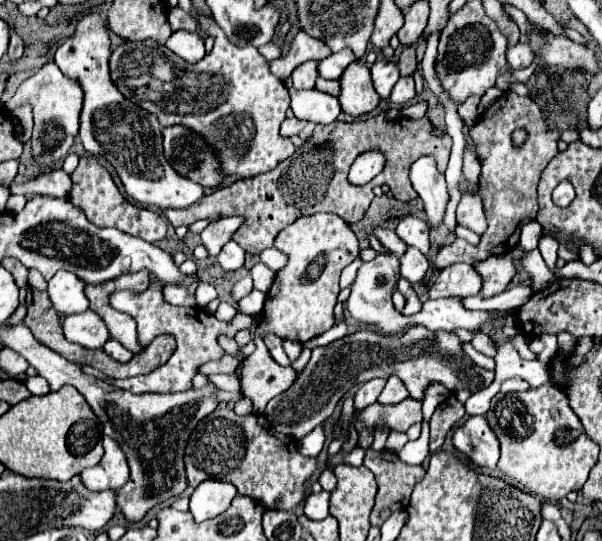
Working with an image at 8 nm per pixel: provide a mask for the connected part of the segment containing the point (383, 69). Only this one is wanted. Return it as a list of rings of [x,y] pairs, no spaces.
[[[378,60],[374,62],[374,66],[370,68],[372,72],[372,82],[374,82],[374,90],[378,92],[380,98],[388,98],[394,84],[398,82],[400,74],[398,74],[398,68],[392,60]]]

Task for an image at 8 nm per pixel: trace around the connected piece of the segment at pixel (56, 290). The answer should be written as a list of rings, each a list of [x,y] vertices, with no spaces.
[[[60,270],[54,274],[52,280],[48,280],[46,292],[50,296],[52,308],[60,316],[72,316],[88,310],[88,298],[84,296],[84,282],[68,270]]]

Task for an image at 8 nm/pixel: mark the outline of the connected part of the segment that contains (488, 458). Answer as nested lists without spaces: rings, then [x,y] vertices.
[[[470,416],[462,426],[452,432],[454,448],[464,454],[474,466],[494,470],[498,462],[498,440],[488,428],[484,416]]]

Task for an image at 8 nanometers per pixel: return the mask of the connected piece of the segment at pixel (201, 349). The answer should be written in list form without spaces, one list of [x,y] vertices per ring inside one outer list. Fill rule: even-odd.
[[[152,284],[146,292],[142,294],[132,294],[132,292],[116,292],[112,294],[112,308],[130,314],[136,324],[138,324],[138,344],[142,348],[146,348],[152,338],[160,336],[160,334],[172,334],[176,338],[176,350],[170,356],[170,360],[164,366],[158,366],[156,370],[152,370],[150,374],[142,374],[142,376],[134,376],[128,380],[110,380],[110,378],[102,378],[104,382],[118,386],[122,390],[128,390],[132,394],[144,394],[144,392],[184,392],[192,388],[192,378],[198,374],[198,368],[206,362],[212,360],[220,360],[224,356],[222,346],[218,344],[218,336],[226,334],[228,338],[234,338],[234,334],[238,330],[250,330],[258,320],[256,316],[246,316],[246,314],[236,314],[230,322],[220,322],[216,320],[212,314],[208,314],[206,310],[198,308],[198,306],[170,306],[164,302],[162,298],[162,284]]]

